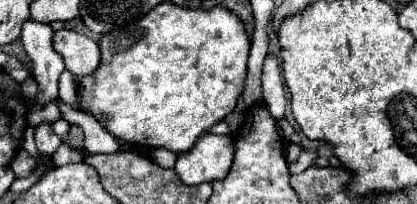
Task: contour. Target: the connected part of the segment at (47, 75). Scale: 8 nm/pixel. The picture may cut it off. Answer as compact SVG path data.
M29 19L23 25L21 41L33 63L33 77L39 87L35 107L45 107L57 97L59 75L65 69L63 57L53 49L53 29Z

